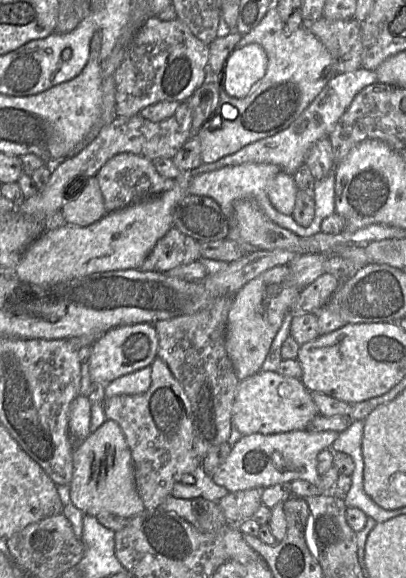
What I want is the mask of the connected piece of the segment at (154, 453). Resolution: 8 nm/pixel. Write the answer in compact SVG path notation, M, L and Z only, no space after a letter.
M158 356L155 357L153 362L151 363L151 385L149 389L143 393L138 395L116 395L111 398L108 398L103 401L103 407L105 416L107 419L113 420L118 423L120 426L129 449L131 451L133 466L134 466L134 475L135 475L135 483L137 487L137 491L142 499L145 509L155 509L161 505L161 503L172 493L172 489L175 483L183 482L185 484L193 484L195 482L195 478L191 472L193 472L197 467L202 465L202 459L200 458L194 450L193 446L193 424L191 420L191 408L188 402L188 399L185 395L182 385L180 382L174 377L168 365Z

